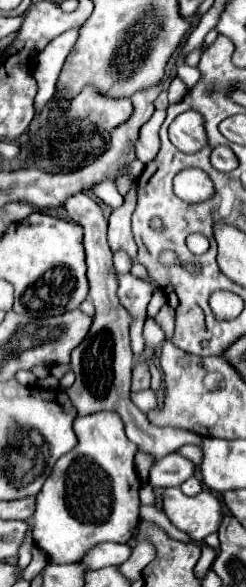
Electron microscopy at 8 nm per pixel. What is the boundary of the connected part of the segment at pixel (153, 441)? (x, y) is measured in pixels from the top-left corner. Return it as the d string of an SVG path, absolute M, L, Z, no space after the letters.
M78 193L68 197L68 201L64 203L64 209L68 217L84 229L84 249L86 249L86 267L88 267L88 285L90 285L88 297L96 309L88 337L72 351L72 369L76 373L76 381L72 387L64 389L64 393L68 393L78 415L90 415L98 411L118 413L124 421L128 439L136 443L140 451L152 453L154 459L160 459L186 443L198 445L202 441L200 435L184 429L156 427L130 401L130 375L132 375L132 363L134 363L134 355L130 351L130 341L128 341L130 315L118 303L118 297L116 297L116 271L112 267L112 251L106 241L108 223L102 215L100 205L88 193Z

